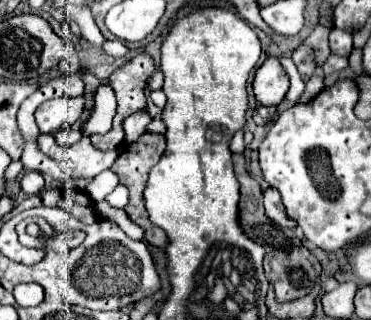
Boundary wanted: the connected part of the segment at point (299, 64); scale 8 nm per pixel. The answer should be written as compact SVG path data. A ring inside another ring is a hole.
M298 46L294 52L292 52L292 60L294 60L294 64L296 64L296 68L298 68L298 72L300 72L300 76L302 76L302 80L304 82L308 82L310 80L310 76L312 76L312 72L314 72L314 56L312 56L312 50L308 48L308 46Z

